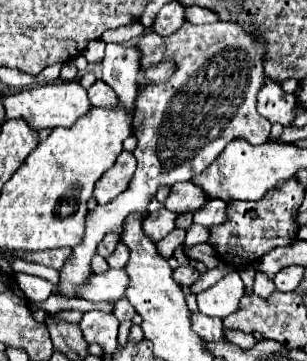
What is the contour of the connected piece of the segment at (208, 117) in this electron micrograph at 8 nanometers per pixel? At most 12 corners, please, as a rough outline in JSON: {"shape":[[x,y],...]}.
{"shape":[[184,23],[136,43],[136,173],[88,211],[56,291],[78,297],[98,243],[192,181],[256,111],[266,43],[242,23]]}

